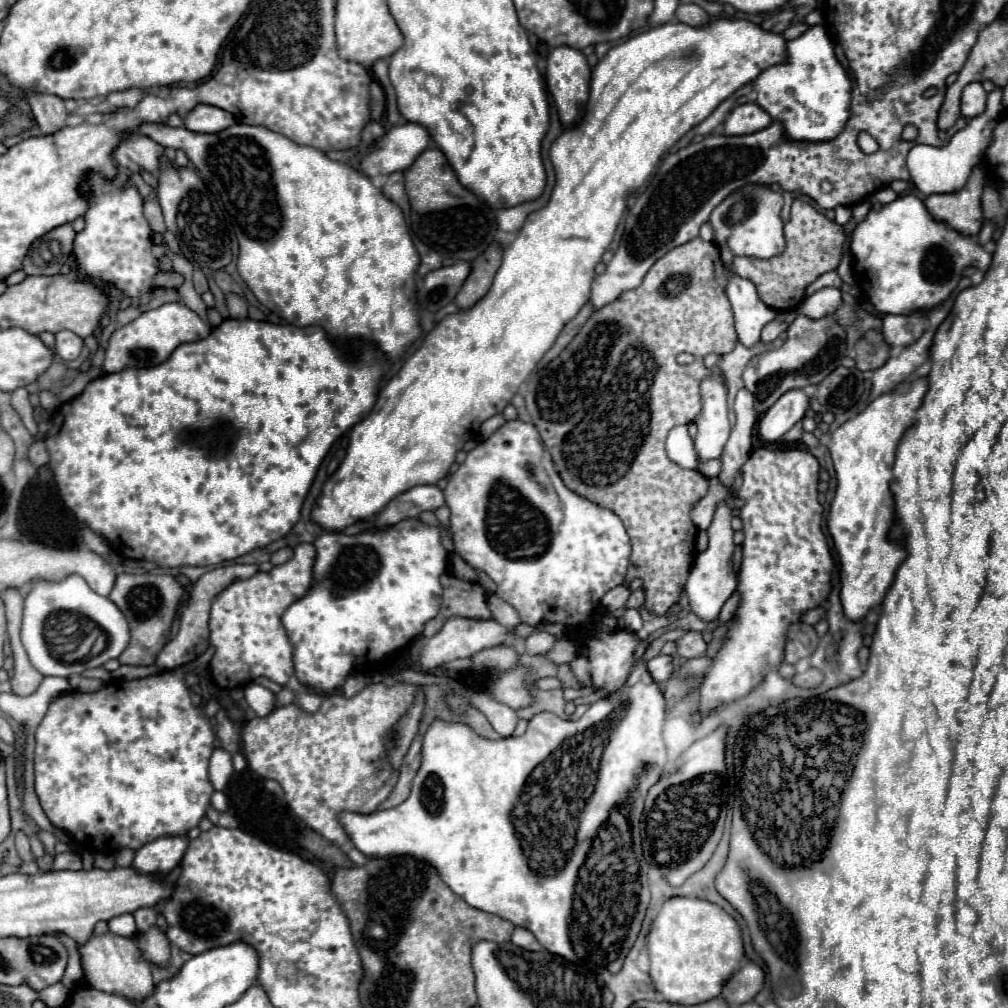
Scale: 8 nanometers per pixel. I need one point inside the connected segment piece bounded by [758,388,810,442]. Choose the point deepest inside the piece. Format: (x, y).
(790, 408)

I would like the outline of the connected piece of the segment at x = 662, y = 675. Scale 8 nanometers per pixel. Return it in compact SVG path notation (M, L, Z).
M656 656L646 666L648 666L648 672L650 672L650 676L652 676L654 682L664 682L674 672L672 656Z

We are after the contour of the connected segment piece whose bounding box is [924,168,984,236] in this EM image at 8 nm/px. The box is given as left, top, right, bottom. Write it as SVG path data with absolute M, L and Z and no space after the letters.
M974 168L968 184L962 190L950 194L932 194L924 200L924 204L934 218L946 222L950 228L966 236L976 236L984 224L982 190L984 172Z

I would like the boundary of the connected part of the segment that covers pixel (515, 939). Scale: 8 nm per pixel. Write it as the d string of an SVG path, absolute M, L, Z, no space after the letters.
M516 928L514 934L512 934L512 944L524 948L524 950L530 950L530 952L540 952L542 946L538 944L538 940L534 938L534 934L530 934L528 930L524 928Z

